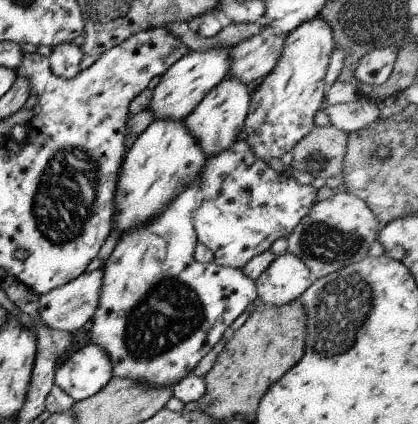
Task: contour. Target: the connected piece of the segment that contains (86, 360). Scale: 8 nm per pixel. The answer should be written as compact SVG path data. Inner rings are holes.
M90 342L89 345L73 352L64 363L58 364L55 375L55 383L77 402L98 393L113 378L112 361L108 359L108 353L102 347L96 347Z

